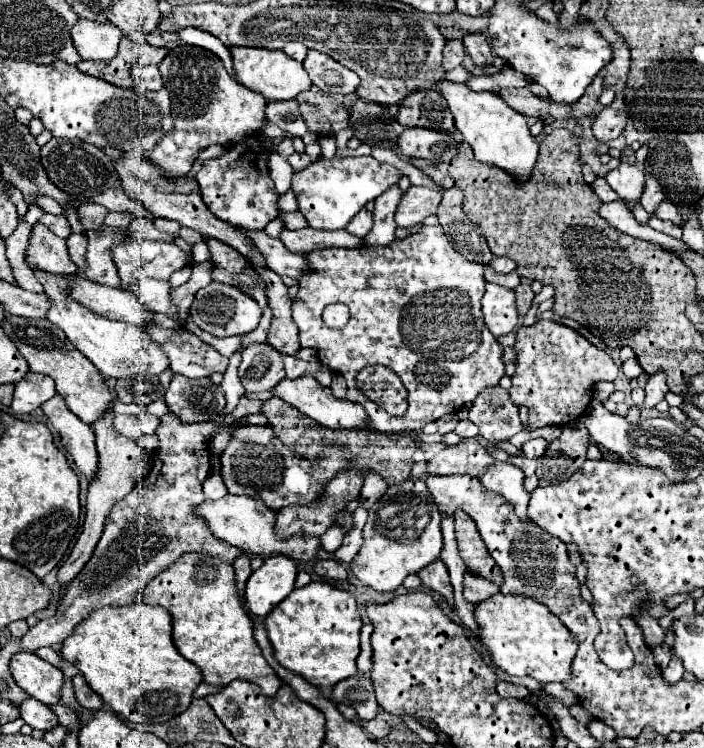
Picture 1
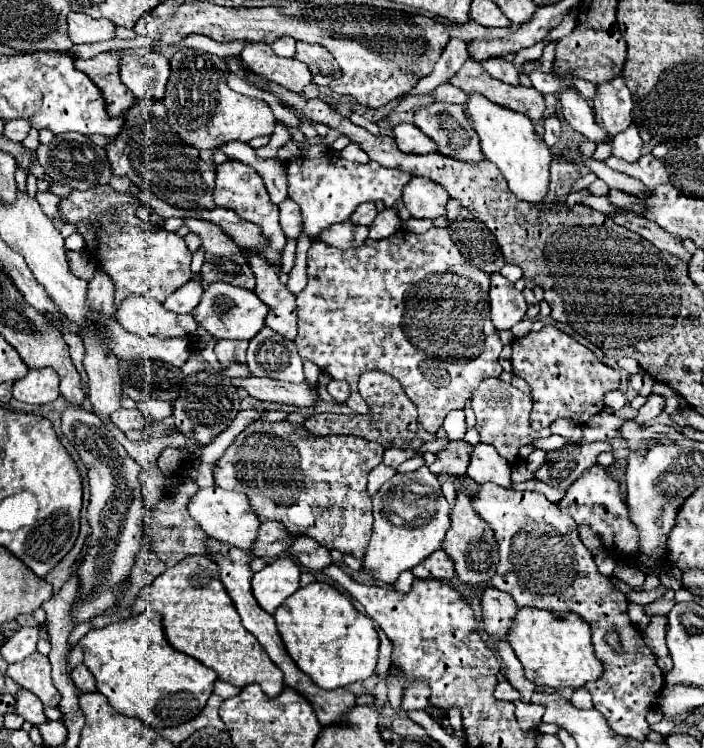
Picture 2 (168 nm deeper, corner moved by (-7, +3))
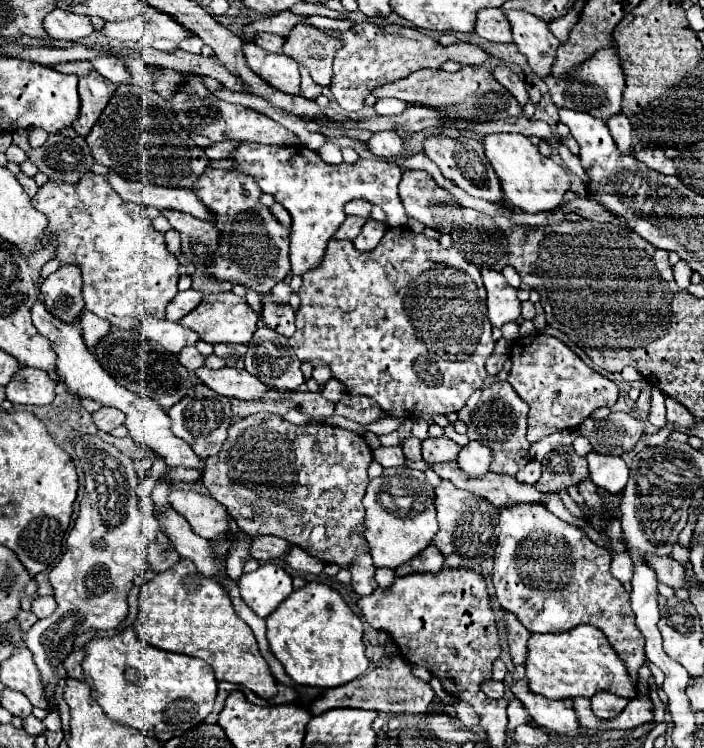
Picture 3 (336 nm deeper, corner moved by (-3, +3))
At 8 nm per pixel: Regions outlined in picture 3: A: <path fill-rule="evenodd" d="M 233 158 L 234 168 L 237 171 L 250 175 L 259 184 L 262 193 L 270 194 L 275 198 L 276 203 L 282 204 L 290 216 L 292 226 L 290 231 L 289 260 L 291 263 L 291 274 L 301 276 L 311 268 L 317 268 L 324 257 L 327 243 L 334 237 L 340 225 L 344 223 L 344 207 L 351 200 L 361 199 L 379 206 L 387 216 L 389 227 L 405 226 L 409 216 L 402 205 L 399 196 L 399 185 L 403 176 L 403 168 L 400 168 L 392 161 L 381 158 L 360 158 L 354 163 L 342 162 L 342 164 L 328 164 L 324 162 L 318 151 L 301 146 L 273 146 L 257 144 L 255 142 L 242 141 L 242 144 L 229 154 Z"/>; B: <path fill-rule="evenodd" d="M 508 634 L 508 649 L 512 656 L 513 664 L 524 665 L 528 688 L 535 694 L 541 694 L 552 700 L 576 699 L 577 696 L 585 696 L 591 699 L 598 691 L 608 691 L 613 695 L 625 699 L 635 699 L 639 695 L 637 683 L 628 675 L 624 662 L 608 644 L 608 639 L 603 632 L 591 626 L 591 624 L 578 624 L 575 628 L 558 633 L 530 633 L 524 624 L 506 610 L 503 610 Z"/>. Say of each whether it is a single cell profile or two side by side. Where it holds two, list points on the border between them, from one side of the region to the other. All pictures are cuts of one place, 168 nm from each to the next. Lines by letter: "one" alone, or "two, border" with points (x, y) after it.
A: one
B: two, border (531, 633), (526, 643), (524, 664)

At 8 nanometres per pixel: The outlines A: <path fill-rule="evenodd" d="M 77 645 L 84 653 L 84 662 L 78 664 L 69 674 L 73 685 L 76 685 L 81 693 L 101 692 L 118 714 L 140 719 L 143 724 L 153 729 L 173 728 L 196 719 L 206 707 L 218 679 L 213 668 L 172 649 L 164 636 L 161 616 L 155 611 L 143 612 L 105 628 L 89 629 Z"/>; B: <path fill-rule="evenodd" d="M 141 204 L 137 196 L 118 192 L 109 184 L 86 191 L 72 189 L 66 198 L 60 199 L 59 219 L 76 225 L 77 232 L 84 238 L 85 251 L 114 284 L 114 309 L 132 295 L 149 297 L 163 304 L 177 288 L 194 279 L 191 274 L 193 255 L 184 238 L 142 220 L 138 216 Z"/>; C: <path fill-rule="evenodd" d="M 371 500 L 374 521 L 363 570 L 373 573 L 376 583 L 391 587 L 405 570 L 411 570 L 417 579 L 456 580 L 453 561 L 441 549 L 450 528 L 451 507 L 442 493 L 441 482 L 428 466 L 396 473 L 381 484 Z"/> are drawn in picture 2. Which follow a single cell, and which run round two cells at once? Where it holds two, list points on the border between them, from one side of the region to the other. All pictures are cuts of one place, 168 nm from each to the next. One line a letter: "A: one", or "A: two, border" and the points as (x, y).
A: two, border (82, 663), (93, 675), (97, 690)
B: one
C: two, border (440, 549), (436, 549), (410, 569)

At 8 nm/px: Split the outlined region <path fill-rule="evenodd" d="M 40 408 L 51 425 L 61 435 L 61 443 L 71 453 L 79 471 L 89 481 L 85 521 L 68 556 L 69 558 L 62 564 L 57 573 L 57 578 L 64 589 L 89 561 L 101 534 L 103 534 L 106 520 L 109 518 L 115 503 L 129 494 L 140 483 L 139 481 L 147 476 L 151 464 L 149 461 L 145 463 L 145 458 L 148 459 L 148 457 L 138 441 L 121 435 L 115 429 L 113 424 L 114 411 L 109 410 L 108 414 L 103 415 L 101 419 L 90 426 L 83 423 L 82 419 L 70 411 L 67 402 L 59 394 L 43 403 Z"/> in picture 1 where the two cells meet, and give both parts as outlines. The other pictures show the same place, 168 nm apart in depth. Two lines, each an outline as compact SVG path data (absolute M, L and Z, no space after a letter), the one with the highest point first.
M59 394L53 396L40 407L51 425L61 435L63 447L71 453L79 471L92 481L98 468L96 435L90 425L83 423L67 407L67 402Z
M109 410L108 414L103 415L101 419L92 425L93 432L96 435L96 451L98 453L98 468L95 478L89 482L89 491L86 500L86 517L82 528L79 531L78 539L72 548L67 561L60 567L57 578L64 589L71 582L81 568L89 561L97 542L103 534L107 518L113 510L113 506L133 490L147 476L150 470L150 462L145 451L135 439L130 439L121 435L113 424L114 411Z

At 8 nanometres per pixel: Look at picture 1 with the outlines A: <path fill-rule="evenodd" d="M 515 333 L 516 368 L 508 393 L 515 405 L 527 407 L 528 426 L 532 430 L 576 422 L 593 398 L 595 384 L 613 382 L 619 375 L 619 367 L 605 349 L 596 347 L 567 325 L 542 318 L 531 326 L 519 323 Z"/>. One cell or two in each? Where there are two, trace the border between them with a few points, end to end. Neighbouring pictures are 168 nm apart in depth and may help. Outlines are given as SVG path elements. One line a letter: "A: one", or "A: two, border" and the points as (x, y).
A: one

